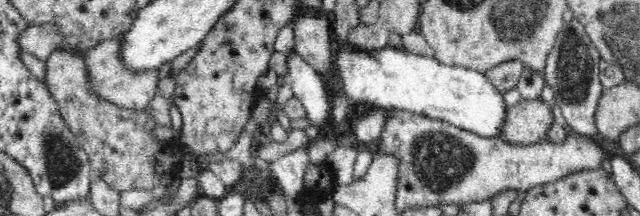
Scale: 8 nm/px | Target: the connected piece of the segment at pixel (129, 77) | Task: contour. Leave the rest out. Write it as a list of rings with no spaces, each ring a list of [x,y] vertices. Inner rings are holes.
[[[119,39],[103,41],[85,51],[83,62],[86,66],[86,84],[90,87],[90,94],[119,108],[146,109],[158,90],[160,71],[149,71],[141,75],[130,74],[130,71],[122,66],[122,60],[115,54],[118,52],[118,44]]]

